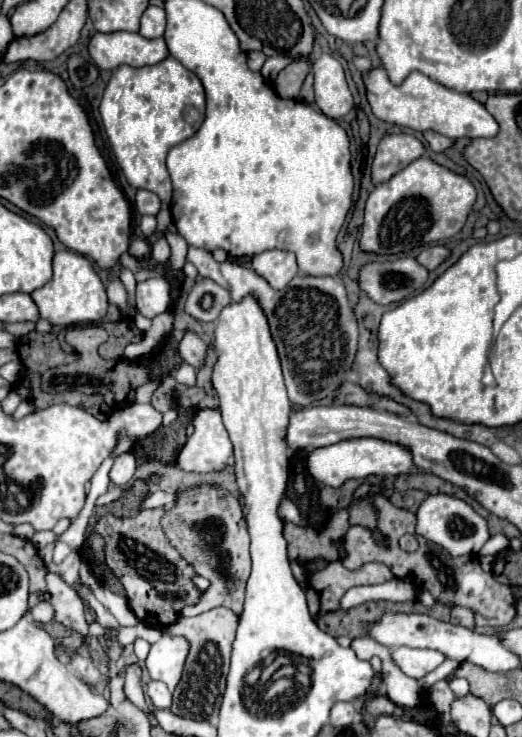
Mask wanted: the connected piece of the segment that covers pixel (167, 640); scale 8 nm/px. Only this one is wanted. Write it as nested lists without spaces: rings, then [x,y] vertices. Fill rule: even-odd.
[[[162,635],[162,639],[152,645],[146,657],[146,667],[150,677],[156,681],[164,681],[172,691],[180,681],[186,655],[188,655],[186,639]]]

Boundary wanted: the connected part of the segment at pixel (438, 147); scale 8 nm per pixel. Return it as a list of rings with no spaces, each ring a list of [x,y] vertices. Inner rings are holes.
[[[424,131],[422,135],[424,135],[424,139],[428,141],[430,149],[436,151],[436,153],[442,153],[444,149],[448,149],[448,147],[452,145],[452,139],[448,139],[448,137],[444,137],[444,135],[436,133],[436,131]]]

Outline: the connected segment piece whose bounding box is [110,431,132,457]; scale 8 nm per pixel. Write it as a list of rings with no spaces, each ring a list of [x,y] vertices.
[[[120,431],[120,433],[118,433],[118,441],[116,441],[116,445],[114,445],[114,449],[112,449],[110,455],[116,457],[116,455],[120,455],[120,453],[130,451],[130,447],[132,447],[132,437],[128,437],[128,433]]]

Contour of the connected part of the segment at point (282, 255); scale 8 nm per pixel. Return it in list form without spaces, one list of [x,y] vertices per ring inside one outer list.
[[[264,251],[252,257],[252,269],[264,277],[274,289],[284,289],[298,273],[296,257],[292,251]]]

